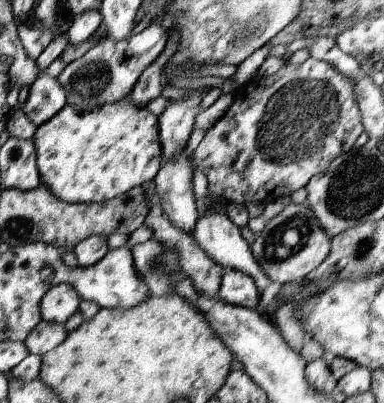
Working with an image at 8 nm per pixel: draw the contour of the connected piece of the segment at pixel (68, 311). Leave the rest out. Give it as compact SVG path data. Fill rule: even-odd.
M54 284L40 300L40 314L44 321L64 325L79 310L80 300L70 284Z

